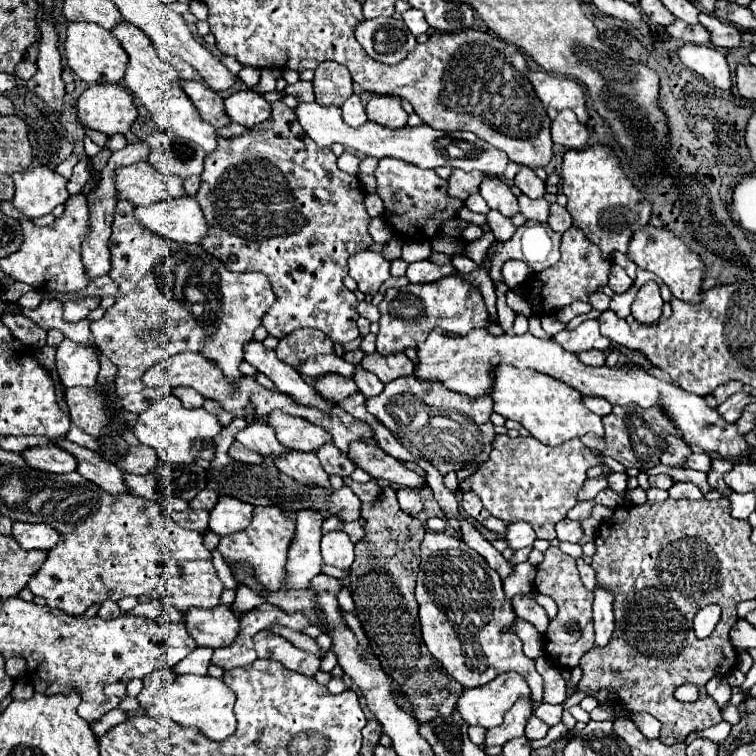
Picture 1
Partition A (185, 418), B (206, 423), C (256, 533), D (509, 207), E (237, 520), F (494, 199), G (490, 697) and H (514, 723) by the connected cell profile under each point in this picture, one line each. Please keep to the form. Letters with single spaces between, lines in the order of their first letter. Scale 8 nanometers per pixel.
A B
C
D F
E
G
H

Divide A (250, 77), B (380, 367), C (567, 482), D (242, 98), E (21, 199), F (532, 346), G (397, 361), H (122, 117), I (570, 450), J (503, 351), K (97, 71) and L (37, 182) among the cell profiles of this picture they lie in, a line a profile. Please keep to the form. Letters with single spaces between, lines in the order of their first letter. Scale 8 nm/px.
A
B G
C I
D
E L
F J
H
K

